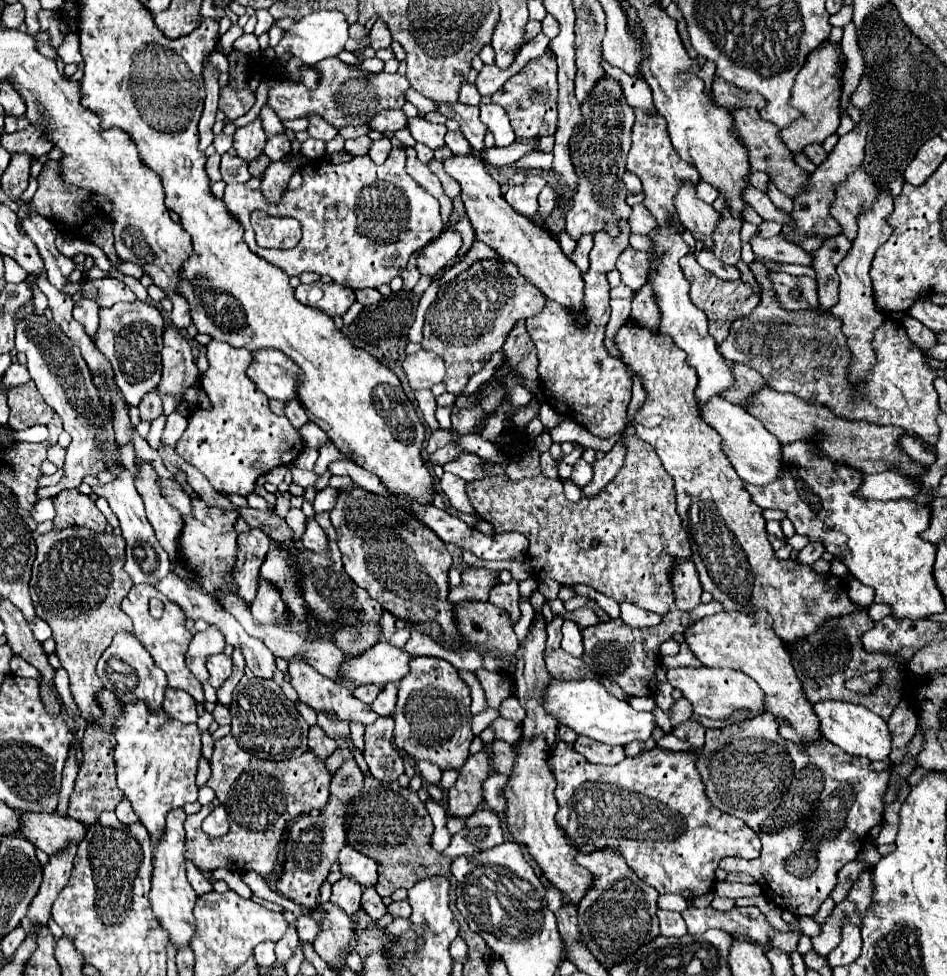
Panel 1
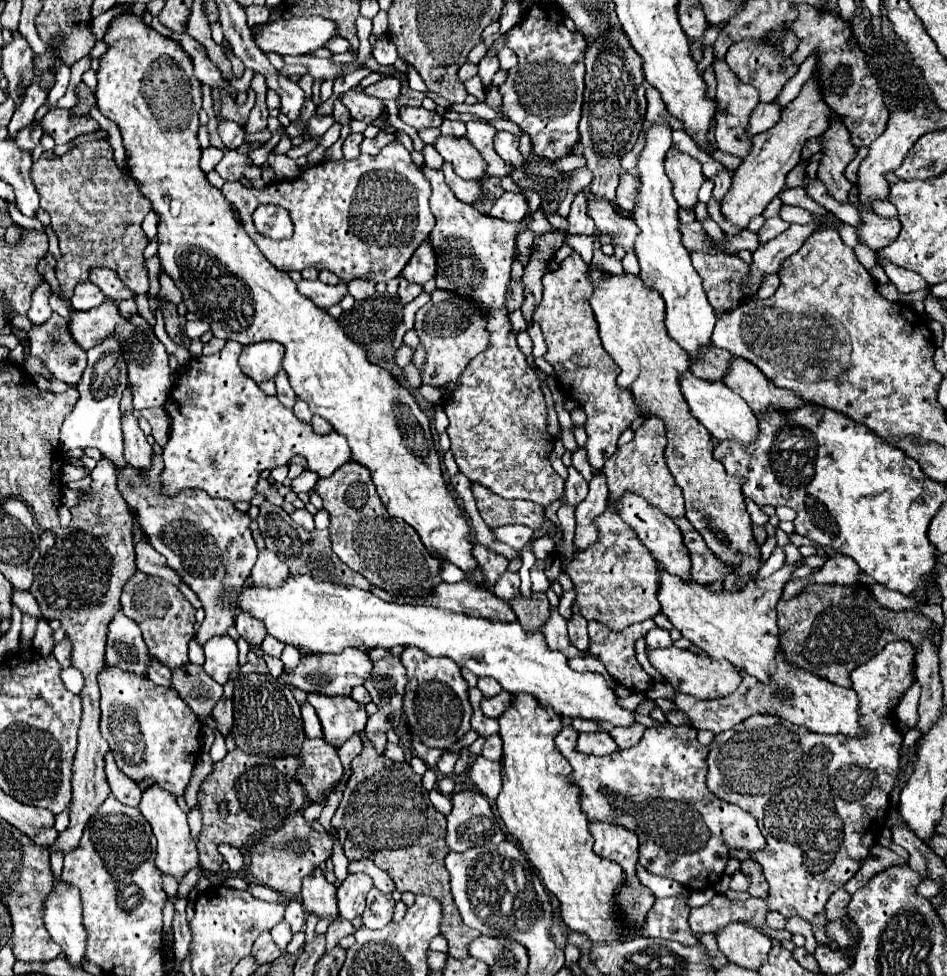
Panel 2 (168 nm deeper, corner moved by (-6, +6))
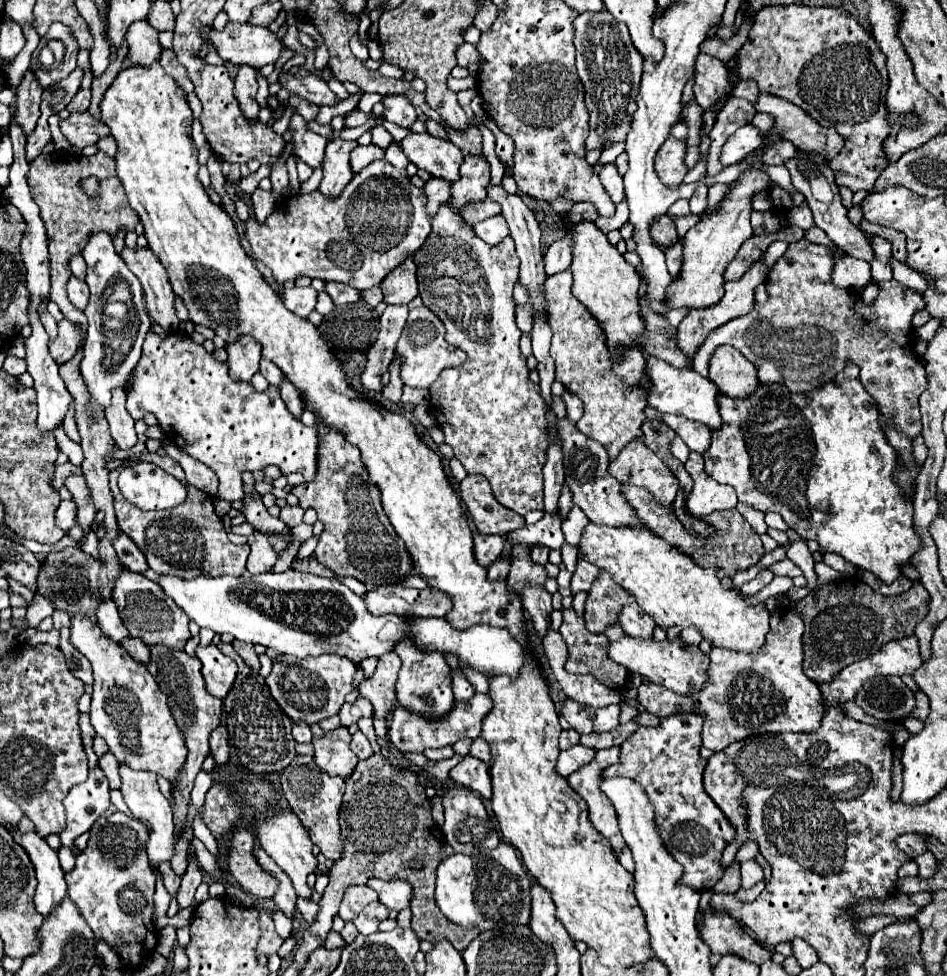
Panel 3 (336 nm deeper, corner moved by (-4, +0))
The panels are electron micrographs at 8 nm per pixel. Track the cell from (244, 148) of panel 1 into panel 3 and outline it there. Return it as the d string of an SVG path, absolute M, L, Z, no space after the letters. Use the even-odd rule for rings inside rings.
M240 66L236 78L234 78L234 84L236 84L236 98L240 102L240 108L244 110L244 116L248 118L258 118L258 102L256 102L256 70L250 68L250 66Z

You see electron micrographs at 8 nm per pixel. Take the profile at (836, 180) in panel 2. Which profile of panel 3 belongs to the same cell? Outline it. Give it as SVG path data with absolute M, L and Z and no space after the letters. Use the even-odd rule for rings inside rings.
M760 92L754 102L754 108L756 112L772 114L774 116L772 132L790 140L800 150L806 150L806 152L816 150L830 160L838 154L840 146L844 146L836 130L822 128L812 118L808 118L808 114L804 114L798 106L784 102L782 98Z

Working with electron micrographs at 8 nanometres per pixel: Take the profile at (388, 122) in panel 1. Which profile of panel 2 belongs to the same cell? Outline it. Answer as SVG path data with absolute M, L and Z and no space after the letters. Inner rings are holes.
M348 90L342 94L342 102L350 110L354 120L364 120L366 124L372 124L384 118L384 100L380 98L372 98L372 96L364 96L354 90Z

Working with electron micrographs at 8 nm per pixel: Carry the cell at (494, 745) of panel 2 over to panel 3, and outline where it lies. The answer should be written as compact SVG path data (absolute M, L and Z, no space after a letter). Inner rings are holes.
M476 738L470 746L470 754L476 756L478 760L484 760L484 762L490 762L490 750L486 746L486 742L482 738Z

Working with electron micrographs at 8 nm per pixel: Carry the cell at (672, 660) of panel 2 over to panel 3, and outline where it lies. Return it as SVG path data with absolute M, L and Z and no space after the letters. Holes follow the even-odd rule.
M622 636L616 642L608 644L608 658L614 660L616 664L624 666L632 674L640 674L648 678L652 684L664 686L674 690L676 694L694 694L708 682L706 670L708 670L708 656L698 648L698 646L686 646L680 636L674 640L654 640L654 638L632 638L632 636Z

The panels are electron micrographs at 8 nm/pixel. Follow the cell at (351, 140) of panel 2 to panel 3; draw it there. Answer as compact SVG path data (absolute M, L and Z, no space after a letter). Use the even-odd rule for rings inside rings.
M332 138L326 148L324 158L324 176L318 190L326 198L338 198L346 184L352 180L352 172L348 166L350 152L356 148L356 142L348 142L342 138Z

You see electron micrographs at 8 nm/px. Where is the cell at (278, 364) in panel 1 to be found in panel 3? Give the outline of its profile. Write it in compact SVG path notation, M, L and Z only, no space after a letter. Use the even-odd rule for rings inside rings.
M240 336L234 342L226 344L228 352L228 374L234 380L250 382L250 378L258 372L260 364L260 344L250 336Z

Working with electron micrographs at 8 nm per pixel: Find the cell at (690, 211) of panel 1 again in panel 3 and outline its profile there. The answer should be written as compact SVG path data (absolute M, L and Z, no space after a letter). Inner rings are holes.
M672 134L666 138L662 148L656 152L656 158L654 158L656 174L670 188L676 188L678 184L682 184L682 178L688 172L684 164L684 154L686 154L686 142L674 138Z

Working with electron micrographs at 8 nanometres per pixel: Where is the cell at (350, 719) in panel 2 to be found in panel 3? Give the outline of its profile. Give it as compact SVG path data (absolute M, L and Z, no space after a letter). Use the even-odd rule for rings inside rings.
M344 726L328 732L324 738L314 738L316 766L330 776L340 776L344 780L350 778L358 762L358 756L350 750L350 740L352 736Z

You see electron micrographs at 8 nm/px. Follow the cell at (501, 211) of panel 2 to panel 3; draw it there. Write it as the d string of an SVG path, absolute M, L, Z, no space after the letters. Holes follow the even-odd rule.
M496 216L496 218L490 218L490 220L478 222L474 226L474 234L478 238L482 238L484 242L488 242L490 246L496 246L508 236L508 224L504 222L504 216Z

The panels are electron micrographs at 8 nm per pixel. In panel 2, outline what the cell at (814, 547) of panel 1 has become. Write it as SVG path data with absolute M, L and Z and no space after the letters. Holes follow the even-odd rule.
M800 558L796 564L784 564L768 578L754 578L738 592L712 592L708 586L700 586L694 580L686 582L660 570L662 590L658 592L658 600L662 604L662 614L670 618L674 628L678 628L684 638L702 648L708 656L716 660L724 658L764 684L770 684L772 674L776 674L776 654L780 648L776 602L782 596L784 584L800 566L804 566L804 558Z

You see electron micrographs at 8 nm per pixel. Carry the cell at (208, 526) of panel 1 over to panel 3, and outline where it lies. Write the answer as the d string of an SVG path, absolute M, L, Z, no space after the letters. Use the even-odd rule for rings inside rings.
M146 454L146 456L142 456L142 460L154 462L156 466L160 466L162 470L166 470L168 474L178 478L188 490L188 496L180 506L168 508L168 510L146 512L146 510L132 506L120 494L118 474L120 474L122 466L118 470L110 472L110 490L114 496L114 510L116 510L116 518L118 518L118 528L124 534L128 534L136 542L136 546L140 546L140 550L144 550L148 566L156 574L176 574L178 578L194 578L200 574L208 574L208 576L220 576L220 574L240 576L240 574L244 574L250 546L248 544L236 546L228 540L228 532L224 530L222 518L214 512L212 496L190 486L186 482L182 466L176 460L172 460L168 456L156 456L156 454Z

